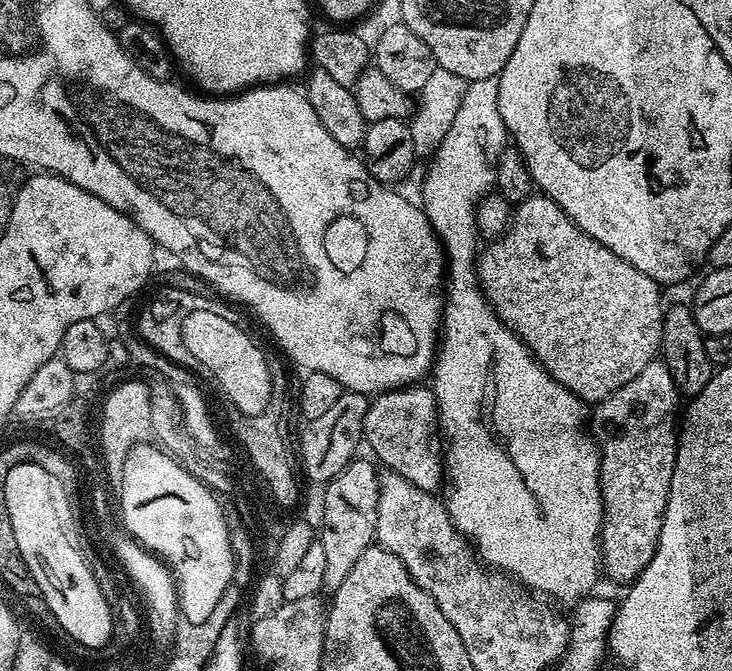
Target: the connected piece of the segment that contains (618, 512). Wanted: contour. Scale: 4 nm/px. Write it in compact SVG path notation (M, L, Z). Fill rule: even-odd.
M657 358L651 360L635 378L630 378L630 382L626 382L626 386L614 390L614 394L610 394L605 400L599 401L599 403L591 409L590 432L595 439L596 447L600 450L600 493L602 494L602 502L604 503L604 524L600 527L600 563L602 565L603 575L607 577L607 579L609 576L612 580L631 582L636 579L638 574L642 574L642 570L646 570L650 558L654 558L654 550L658 546L658 534L662 530L662 518L664 517L666 502L670 494L670 478L674 474L676 437L678 435L678 413L681 411L681 408L682 393L680 389L677 388L674 378L670 374L670 370L664 364L663 359Z

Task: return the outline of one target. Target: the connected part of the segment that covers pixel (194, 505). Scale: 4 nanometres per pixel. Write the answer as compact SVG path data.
M135 443L125 460L122 472L121 514L124 527L133 539L155 554L167 565L176 583L179 611L183 619L195 622L206 618L227 588L233 587L232 571L236 558L232 554L232 537L228 535L225 509L220 509L217 493L199 475L184 469L181 461L173 458L155 443Z

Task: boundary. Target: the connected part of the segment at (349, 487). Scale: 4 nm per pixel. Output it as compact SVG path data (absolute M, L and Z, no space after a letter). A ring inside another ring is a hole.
M353 458L340 474L322 488L324 517L320 520L320 528L318 524L318 543L322 546L326 557L323 591L328 594L336 592L338 586L342 586L342 578L350 574L358 558L362 558L362 554L366 554L366 550L373 547L376 539L380 493L378 468L371 459L368 459L369 461L360 459Z

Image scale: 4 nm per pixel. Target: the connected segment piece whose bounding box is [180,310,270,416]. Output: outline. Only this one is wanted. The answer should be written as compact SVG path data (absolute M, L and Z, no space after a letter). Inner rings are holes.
M194 310L181 319L182 342L186 342L186 350L202 362L204 372L212 375L220 383L222 391L228 395L235 411L242 416L257 416L268 409L270 402L270 370L269 357L255 344L249 333L232 320L221 315L210 314L205 310Z

